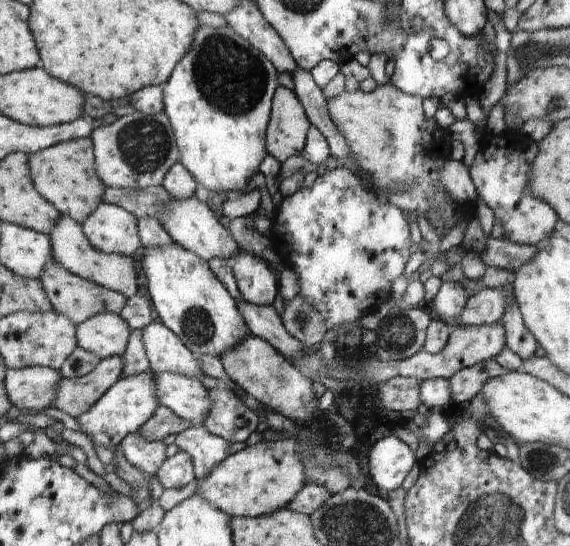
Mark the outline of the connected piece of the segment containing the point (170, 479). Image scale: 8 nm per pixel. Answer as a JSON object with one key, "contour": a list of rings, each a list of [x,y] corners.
{"contour":[[[184,451],[167,458],[158,470],[156,477],[164,489],[177,489],[196,480],[192,458]]]}

